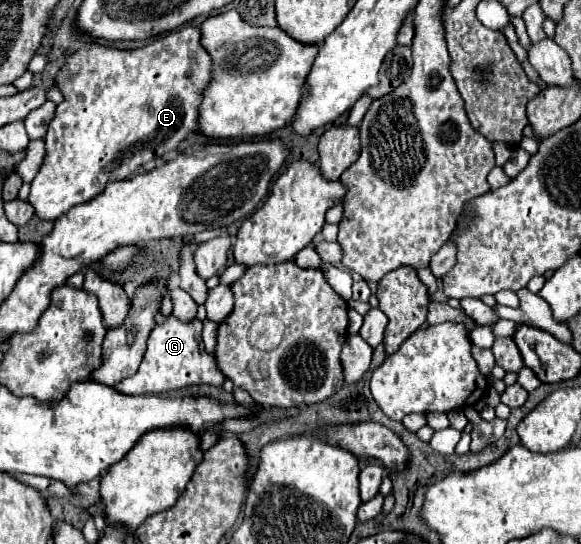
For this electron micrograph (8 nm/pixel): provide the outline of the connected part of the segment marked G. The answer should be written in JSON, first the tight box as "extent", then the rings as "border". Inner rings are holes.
{"extent":[115,314,225,394],"border":[[[157,314],[155,328],[151,330],[147,352],[143,356],[143,362],[135,376],[125,378],[115,384],[115,390],[123,394],[165,394],[169,390],[187,388],[193,384],[211,384],[211,386],[223,386],[225,376],[215,364],[215,358],[211,354],[205,354],[203,342],[201,342],[201,320],[189,320],[179,322],[173,314],[163,316]]]}

